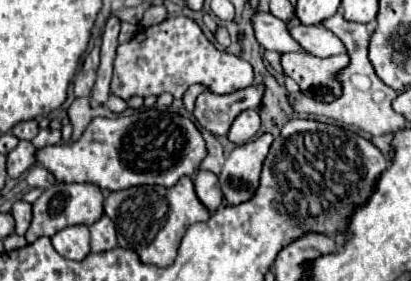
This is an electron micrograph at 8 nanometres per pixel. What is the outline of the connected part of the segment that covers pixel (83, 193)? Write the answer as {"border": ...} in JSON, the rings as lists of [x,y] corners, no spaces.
{"border":[[[57,182],[49,186],[33,204],[33,220],[25,234],[27,242],[35,242],[41,236],[53,236],[55,232],[73,226],[73,224],[85,224],[91,226],[95,220],[103,216],[103,194],[101,188],[95,184],[63,184]]]}

